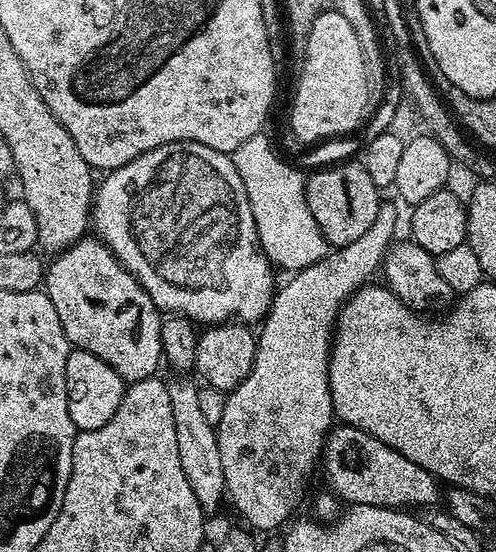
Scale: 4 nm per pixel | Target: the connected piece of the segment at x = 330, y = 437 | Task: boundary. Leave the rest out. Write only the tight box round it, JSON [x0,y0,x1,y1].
[321,427,441,510]

